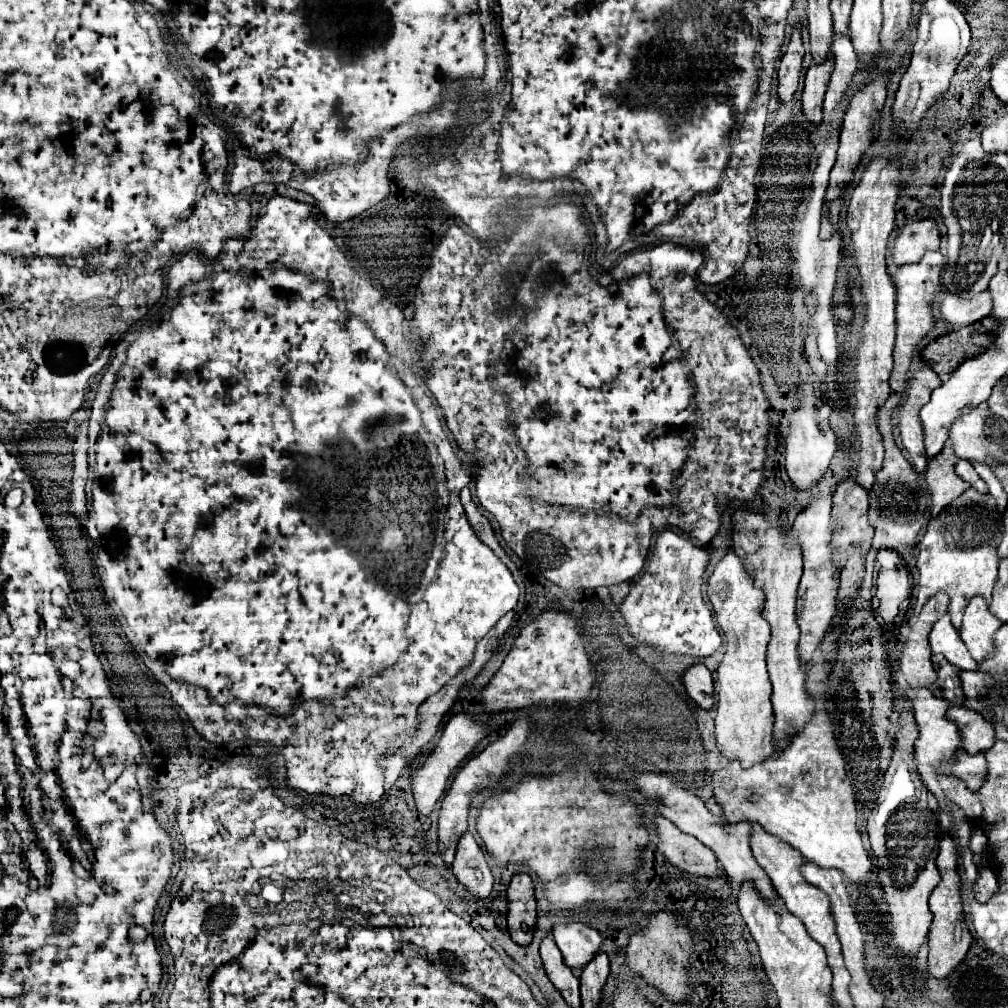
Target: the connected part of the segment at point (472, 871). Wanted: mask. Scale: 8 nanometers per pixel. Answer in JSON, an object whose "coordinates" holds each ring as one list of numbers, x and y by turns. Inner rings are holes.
{"coordinates":[[466,832,458,842,456,860,452,864,456,878,478,898,486,898,492,892,494,876,484,858,482,848,474,840,472,832]]}

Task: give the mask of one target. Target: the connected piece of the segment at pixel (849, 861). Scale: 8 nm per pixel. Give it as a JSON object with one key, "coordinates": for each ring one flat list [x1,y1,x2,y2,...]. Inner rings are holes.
{"coordinates":[[828,662,812,666,810,672,812,692,820,700,816,720,792,740,784,756,768,758,748,770,738,760,732,760,710,772,712,792,728,822,758,822,772,836,794,846,806,860,822,868,838,868,848,880,860,884,866,882,870,872,870,858,856,828,856,798,846,778,844,758,836,746,830,718,826,716,824,692,830,666]]}

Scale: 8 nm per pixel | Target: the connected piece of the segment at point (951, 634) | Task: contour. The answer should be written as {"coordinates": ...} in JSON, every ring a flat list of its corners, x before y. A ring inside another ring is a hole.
{"coordinates":[[944,614,930,632,930,646,934,654,944,654,950,664,954,664,960,670,972,670,976,668,976,660,970,656,966,644,958,636,958,630,952,626,950,616]]}

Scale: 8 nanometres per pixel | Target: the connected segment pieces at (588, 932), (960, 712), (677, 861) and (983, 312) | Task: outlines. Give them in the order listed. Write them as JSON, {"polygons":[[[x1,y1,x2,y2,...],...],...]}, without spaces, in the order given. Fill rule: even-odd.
{"polygons":[[[584,922,556,924,552,928,552,934,566,964,572,966,576,972,580,972,582,966,592,960,592,956,600,950,602,944,600,932,596,928,586,926]],[[952,706,948,710,948,720,952,720,958,726,962,736,962,748,968,754,984,752,996,742,992,724,988,724,978,712,972,712,970,708]],[[656,816,652,820,658,834,658,852,682,872,696,876,718,876,716,854,698,838,680,832,668,818]],[[982,292,980,296,972,298,972,300,964,300,952,294,946,294,940,302,938,302,938,314,944,322,948,322,954,328,960,326,968,326,972,322,978,322,982,318,986,318,990,314,990,294]]]}

